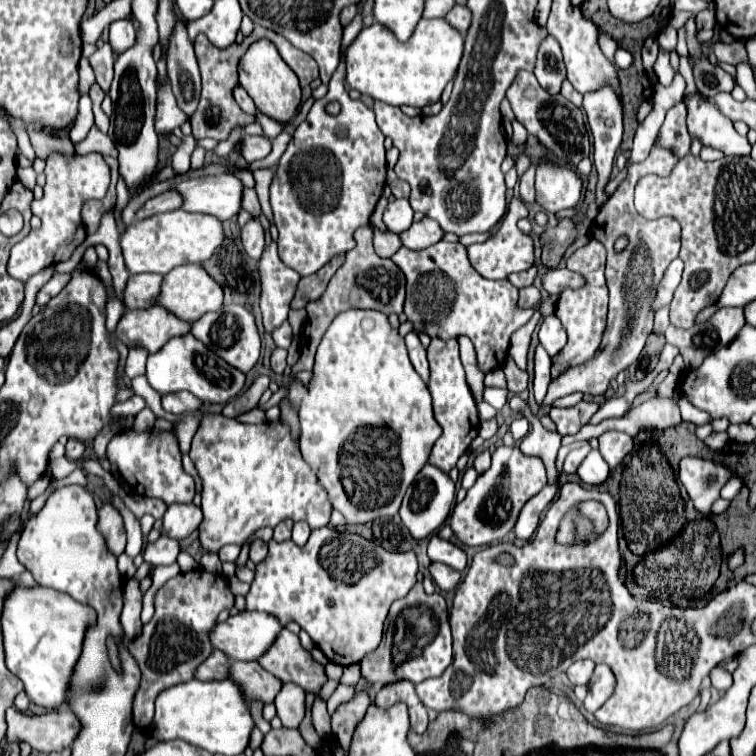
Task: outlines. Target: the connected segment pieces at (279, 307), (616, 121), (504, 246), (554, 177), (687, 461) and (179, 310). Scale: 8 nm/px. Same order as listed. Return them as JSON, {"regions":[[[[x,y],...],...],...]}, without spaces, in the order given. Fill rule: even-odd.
{"regions":[[[[271,243],[261,255],[261,311],[265,333],[273,333],[283,321],[287,321],[289,301],[301,279],[297,271],[291,271],[277,255],[277,245]]],[[[601,87],[599,91],[591,91],[583,95],[583,109],[587,113],[587,121],[593,133],[593,165],[599,173],[599,185],[597,185],[597,205],[603,205],[607,201],[607,195],[603,193],[605,183],[609,181],[609,173],[615,161],[615,151],[621,145],[623,137],[623,105],[619,95],[615,95],[613,87]]],[[[513,199],[507,207],[507,213],[501,221],[501,227],[497,229],[497,233],[481,243],[481,245],[469,245],[467,247],[467,253],[469,253],[469,261],[471,265],[487,279],[507,279],[509,273],[515,273],[515,271],[525,271],[533,265],[533,241],[529,235],[523,235],[519,229],[517,229],[517,221],[521,217],[527,217],[527,207],[521,199]],[[481,249],[481,251],[479,251]]],[[[541,163],[537,167],[537,203],[543,211],[557,213],[559,209],[575,207],[581,197],[581,179],[569,167],[555,167],[551,163]]],[[[685,457],[679,463],[679,481],[687,489],[691,501],[697,511],[703,515],[711,513],[713,501],[719,499],[721,487],[733,477],[733,471],[727,465],[713,463],[709,459],[701,457]],[[715,475],[717,481],[713,485],[707,485],[707,477]]],[[[183,265],[165,275],[163,291],[157,305],[175,313],[179,319],[193,323],[201,315],[209,311],[219,311],[219,307],[223,307],[223,287],[215,283],[215,279],[205,271],[203,265]]]]}

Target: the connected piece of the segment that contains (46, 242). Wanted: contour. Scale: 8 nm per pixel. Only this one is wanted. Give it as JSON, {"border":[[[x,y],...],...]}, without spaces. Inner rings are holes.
{"border":[[[51,153],[47,157],[45,167],[47,183],[45,193],[41,199],[31,203],[33,215],[37,215],[43,225],[37,231],[31,231],[23,241],[19,241],[11,249],[9,259],[9,275],[17,279],[17,263],[61,263],[67,261],[75,249],[85,241],[87,231],[81,217],[81,209],[87,201],[103,199],[109,187],[109,167],[99,153],[89,155],[65,155],[65,153]]]}

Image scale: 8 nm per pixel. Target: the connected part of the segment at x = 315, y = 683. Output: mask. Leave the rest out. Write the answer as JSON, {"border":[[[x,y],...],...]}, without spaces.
{"border":[[[287,629],[279,633],[279,639],[275,639],[259,663],[283,683],[291,681],[313,695],[319,695],[321,687],[327,683],[325,667],[315,661],[313,655],[301,647],[299,637]]]}

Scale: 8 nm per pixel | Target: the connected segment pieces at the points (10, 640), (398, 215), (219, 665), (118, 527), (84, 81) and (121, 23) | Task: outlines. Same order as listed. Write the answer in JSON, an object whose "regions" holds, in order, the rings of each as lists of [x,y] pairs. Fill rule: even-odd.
{"regions":[[[[17,587],[5,599],[1,623],[5,663],[23,681],[27,697],[45,709],[65,707],[71,693],[71,675],[83,651],[87,627],[95,623],[95,611],[49,587]]],[[[409,199],[391,201],[383,213],[383,221],[389,227],[389,231],[393,231],[393,233],[401,233],[401,231],[409,229],[413,223],[413,209],[411,209]]],[[[215,651],[201,667],[197,667],[197,679],[225,679],[231,673],[231,659],[223,655],[223,651]]],[[[103,505],[99,509],[99,521],[97,527],[105,539],[107,549],[119,557],[125,549],[125,529],[123,529],[123,519],[119,515],[119,511],[111,505]]],[[[81,57],[78,65],[79,84],[78,91],[80,95],[88,94],[91,86],[96,82],[95,74],[89,61],[85,57]]],[[[133,15],[131,17],[123,17],[111,23],[109,27],[109,43],[113,47],[113,51],[123,53],[125,49],[129,49],[131,45],[135,45],[135,29],[133,29]]]]}

